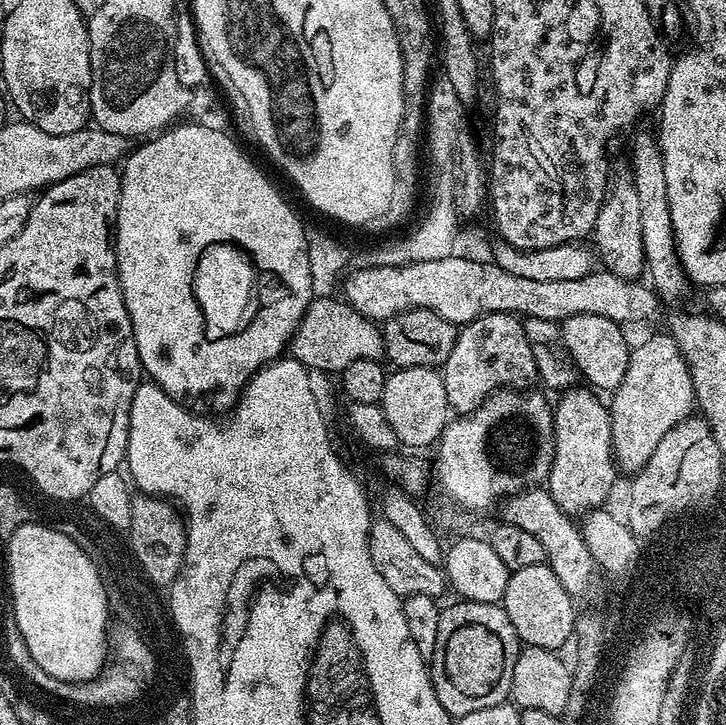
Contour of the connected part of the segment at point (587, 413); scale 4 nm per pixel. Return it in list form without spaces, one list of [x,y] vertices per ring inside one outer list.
[[[573,386],[563,393],[560,401],[555,401],[552,417],[554,418],[554,462],[550,466],[550,474],[546,481],[548,492],[558,502],[563,512],[583,514],[594,508],[604,508],[608,495],[616,484],[618,469],[616,458],[612,454],[612,414],[607,403],[599,400],[591,387]]]

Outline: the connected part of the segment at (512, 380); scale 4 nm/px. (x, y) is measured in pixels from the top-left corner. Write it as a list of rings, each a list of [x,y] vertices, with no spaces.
[[[491,312],[480,316],[477,320],[463,325],[457,331],[454,350],[450,350],[450,358],[442,365],[442,375],[446,386],[446,398],[449,409],[456,414],[473,412],[486,397],[493,392],[504,389],[524,390],[529,387],[531,380],[537,379],[536,367],[534,366],[534,350],[530,350],[530,341],[526,338],[524,320],[510,312]]]

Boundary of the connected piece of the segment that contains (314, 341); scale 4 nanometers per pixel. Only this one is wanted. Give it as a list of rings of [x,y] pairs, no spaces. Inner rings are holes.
[[[335,295],[317,296],[304,311],[296,333],[292,335],[290,356],[313,373],[339,374],[358,359],[379,361],[384,356],[384,334],[373,321],[358,314],[358,310],[354,310],[343,299]]]

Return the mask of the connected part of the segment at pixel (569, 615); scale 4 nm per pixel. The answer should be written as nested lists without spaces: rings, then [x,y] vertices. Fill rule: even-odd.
[[[547,563],[526,566],[526,570],[511,573],[508,577],[502,606],[514,630],[520,635],[521,641],[529,648],[560,650],[564,643],[569,643],[573,639],[578,615],[577,605],[572,596],[566,594],[562,582]]]

